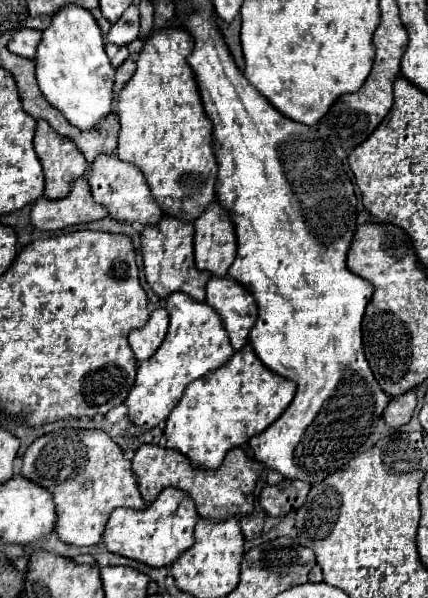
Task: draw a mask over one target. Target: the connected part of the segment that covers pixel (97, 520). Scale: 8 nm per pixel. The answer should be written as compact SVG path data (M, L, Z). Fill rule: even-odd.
M58 429L38 437L28 451L24 453L22 475L54 495L56 501L56 533L68 545L96 545L102 539L102 531L108 523L110 513L116 507L130 507L130 509L146 509L146 501L138 491L138 481L132 471L132 463L124 457L122 449L102 431L98 429Z

